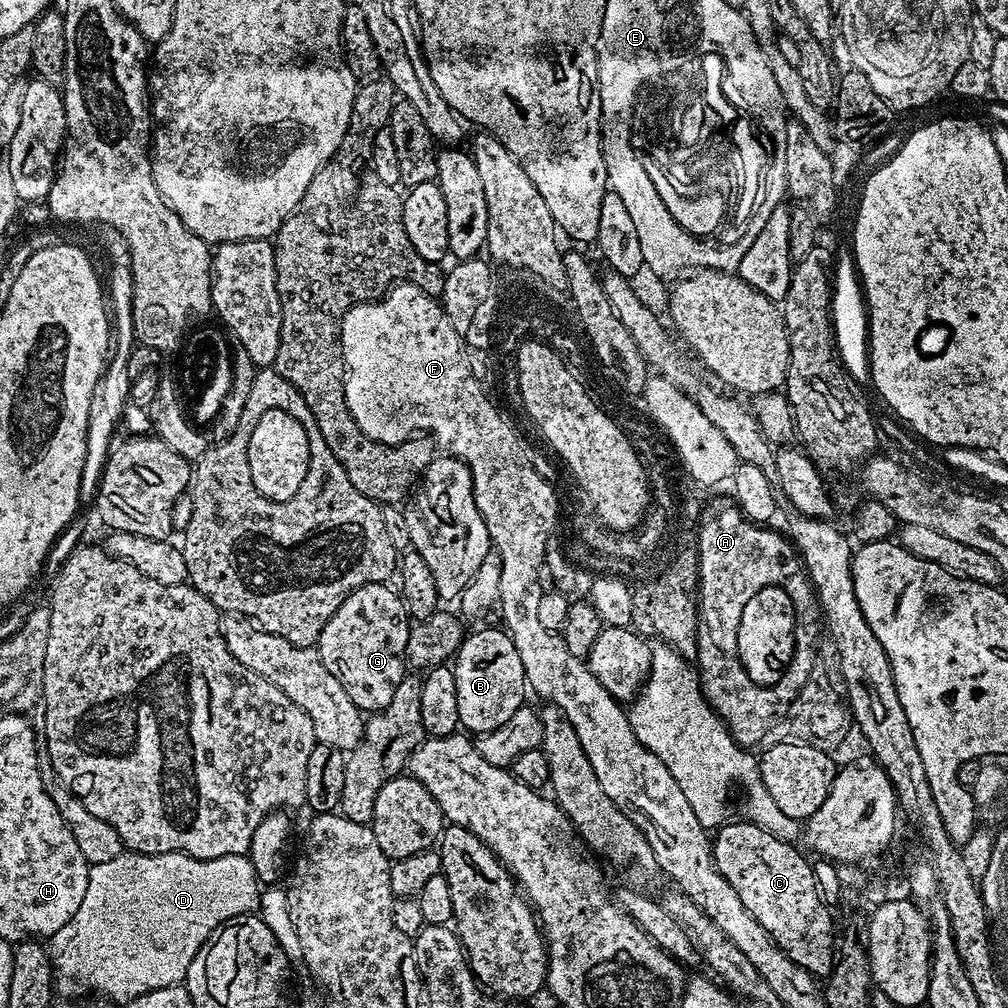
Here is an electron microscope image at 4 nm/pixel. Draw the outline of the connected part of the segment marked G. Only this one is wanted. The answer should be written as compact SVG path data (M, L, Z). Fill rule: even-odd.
M387 583L367 584L351 592L342 602L342 606L338 606L330 622L326 622L318 641L318 655L322 666L338 685L343 699L350 701L364 714L380 712L386 706L390 706L394 690L398 690L398 686L406 679L404 659L406 624L402 619L402 608L398 603L397 593L393 589L391 592L388 587Z

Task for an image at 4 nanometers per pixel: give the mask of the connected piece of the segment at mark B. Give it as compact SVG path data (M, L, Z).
M499 627L472 630L465 635L451 665L456 683L460 723L469 733L483 734L498 730L525 703L526 681L522 660L507 632Z

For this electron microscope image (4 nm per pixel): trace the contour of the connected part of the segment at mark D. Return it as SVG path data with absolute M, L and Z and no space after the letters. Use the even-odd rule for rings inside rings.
M171 852L171 853L170 853L170 854L156 854L156 855L154 855L154 856L141 856L141 855L139 855L139 854L121 854L121 855L120 855L120 856L119 856L119 857L118 857L118 858L114 858L114 859L113 859L113 860L111 860L111 861L110 861L110 862L102 862L102 863L101 863L101 864L94 864L94 865L91 865L91 867L89 867L89 869L88 869L88 885L87 885L87 886L86 886L86 898L82 898L82 906L78 906L78 914L74 914L74 918L70 918L70 922L66 922L66 926L62 926L62 930L58 930L58 931L57 931L57 932L56 932L56 933L55 933L55 934L53 934L53 936L52 936L52 937L51 937L51 938L50 938L50 943L49 943L49 944L48 944L48 945L47 945L47 950L48 950L48 955L49 955L49 956L50 956L50 957L51 957L51 959L52 959L52 967L53 967L53 969L54 969L54 980L55 980L55 984L54 984L54 988L55 988L55 991L56 991L56 992L57 992L57 993L59 993L59 995L60 995L60 992L61 992L61 994L62 994L62 995L64 995L64 996L80 996L80 995L81 995L81 996L80 996L80 997L83 997L83 996L84 996L84 995L85 995L85 994L88 994L88 993L84 993L84 994L83 994L83 992L88 992L88 991L90 991L90 990L91 990L91 988L93 988L93 990L94 990L94 991L96 991L96 992L93 992L93 993L95 993L95 995L96 995L96 996L97 996L97 997L100 997L100 998L103 998L103 999L105 999L105 1000L112 1000L112 1001L113 1001L113 1003L115 1003L115 1004L116 1004L116 1005L117 1005L117 1006L126 1006L126 1005L128 1005L128 1004L129 1004L129 1002L131 1002L131 1000L133 1000L133 999L134 999L134 998L138 998L138 997L139 997L139 996L141 996L141 995L142 995L142 994L150 994L150 993L151 993L151 992L153 992L153 991L154 991L154 990L162 990L162 989L163 989L163 988L171 988L171 987L173 987L173 986L176 986L176 985L179 985L179 984L180 984L180 983L181 983L181 981L183 981L183 980L184 980L184 979L185 979L185 977L187 977L187 974L188 974L188 971L189 971L189 970L190 970L190 962L194 962L194 954L198 954L198 950L199 950L199 949L200 949L200 947L202 947L202 946L203 946L203 945L204 945L204 944L205 944L205 943L206 943L206 941L207 941L207 940L209 940L209 939L210 939L210 937L211 937L211 936L212 936L212 935L213 935L213 933L215 933L215 931L216 931L216 929L217 929L217 928L219 928L219 927L221 927L221 926L223 926L223 925L225 925L225 924L227 924L227 923L229 923L229 922L231 922L231 921L233 921L233 920L235 920L235 919L237 919L237 918L239 918L239 917L242 917L242 916L246 916L246 915L249 915L249 913L251 913L251 912L252 912L252 911L253 911L253 909L255 909L255 908L256 908L256 907L257 907L257 904L258 904L258 881L257 881L257 878L256 878L256 871L255 871L255 870L254 870L254 868L253 868L253 866L252 866L252 861L251 861L251 860L249 860L249 859L248 859L248 857L247 857L247 856L227 856L227 857L226 857L226 858L214 858L214 859L213 859L213 860L196 860L196 859L194 859L194 857L192 857L192 856L186 856L186 855L184 855L184 854L182 854L182 853L181 853L181 852Z

